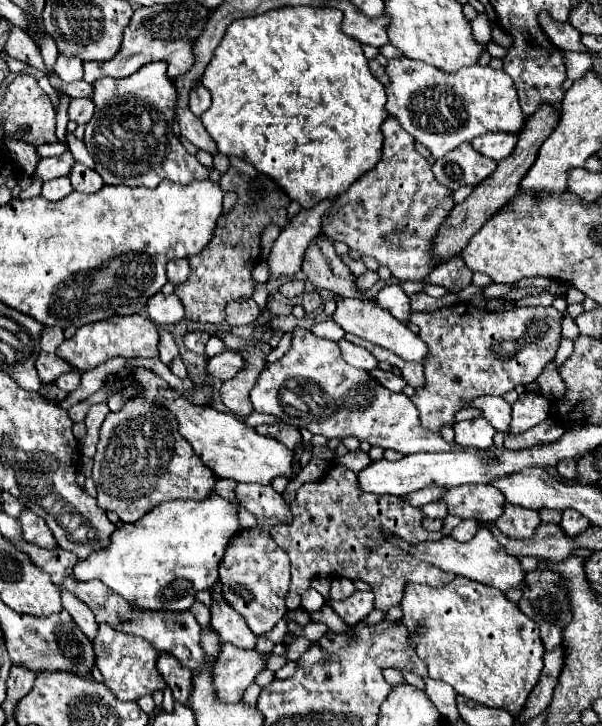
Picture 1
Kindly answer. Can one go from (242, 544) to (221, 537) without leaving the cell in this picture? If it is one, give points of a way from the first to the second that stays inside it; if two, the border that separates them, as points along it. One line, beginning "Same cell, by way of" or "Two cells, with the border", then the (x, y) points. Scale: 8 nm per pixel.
Two cells, with the border (218, 582), (218, 570), (223, 562), (224, 554), (231, 544), (232, 538), (235, 538), (235, 535), (241, 532), (242, 528)

